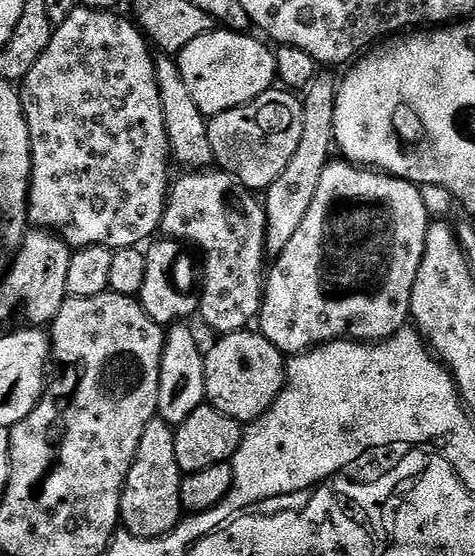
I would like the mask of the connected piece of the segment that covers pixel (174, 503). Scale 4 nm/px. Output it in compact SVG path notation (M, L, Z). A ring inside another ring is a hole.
M156 417L151 420L145 433L141 433L137 457L133 457L133 465L123 486L119 506L122 530L142 539L159 539L175 530L185 515L181 505L183 476L177 465L177 445L172 424Z

